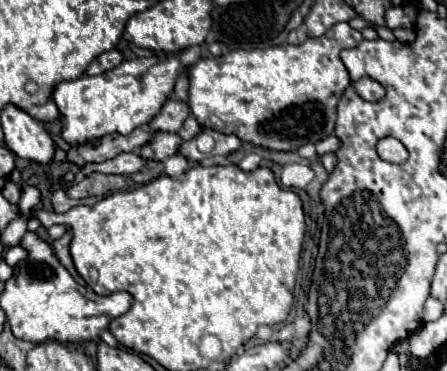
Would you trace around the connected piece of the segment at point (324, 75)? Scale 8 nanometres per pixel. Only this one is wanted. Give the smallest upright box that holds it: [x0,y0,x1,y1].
[187,22,363,152]

